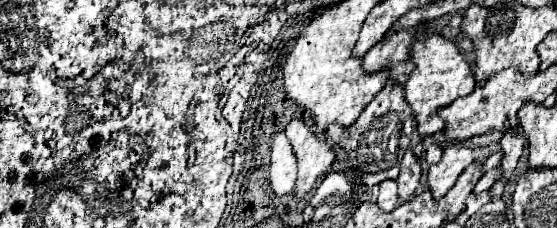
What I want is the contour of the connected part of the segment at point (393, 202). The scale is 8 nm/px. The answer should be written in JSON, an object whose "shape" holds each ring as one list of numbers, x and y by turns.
{"shape":[[384,180,380,182,380,194,378,194,378,206,384,212,392,212,398,206,398,192,396,192,396,180]]}

